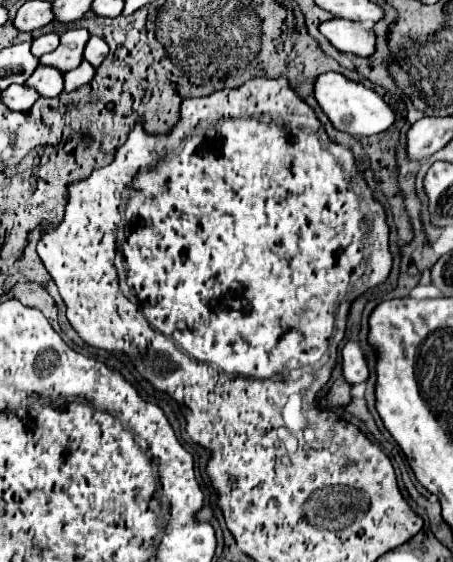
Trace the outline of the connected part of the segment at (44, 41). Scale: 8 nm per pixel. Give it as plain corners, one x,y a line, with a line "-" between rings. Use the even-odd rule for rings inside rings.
43,34
43,36
39,36
39,38
35,38
31,42
31,52
33,52
33,56
39,58
39,56
43,56
47,52
53,52
57,48
57,44
59,44
57,34

